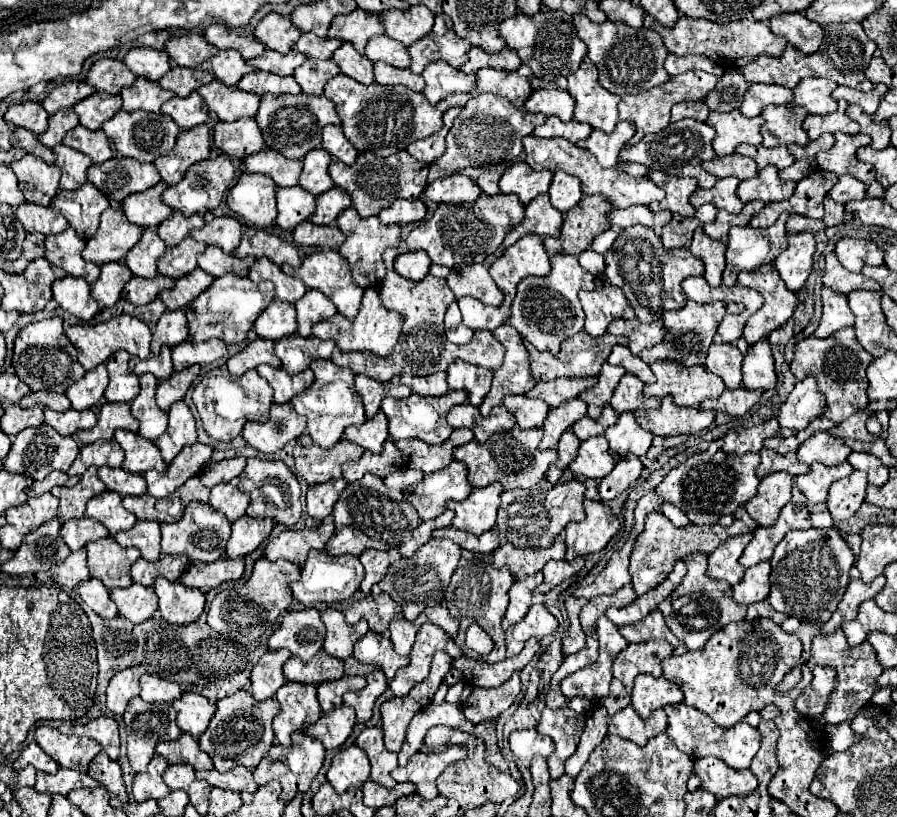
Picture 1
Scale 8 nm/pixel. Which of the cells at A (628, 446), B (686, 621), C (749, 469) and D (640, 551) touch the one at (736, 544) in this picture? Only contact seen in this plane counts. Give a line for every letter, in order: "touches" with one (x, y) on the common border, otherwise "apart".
A: apart
B: touches (713, 577)
C: apart
D: touches (729, 537)

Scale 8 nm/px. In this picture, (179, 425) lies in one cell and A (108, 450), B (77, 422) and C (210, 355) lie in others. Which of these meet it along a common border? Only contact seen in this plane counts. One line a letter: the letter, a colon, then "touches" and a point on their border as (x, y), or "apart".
A: apart
B: apart
C: apart

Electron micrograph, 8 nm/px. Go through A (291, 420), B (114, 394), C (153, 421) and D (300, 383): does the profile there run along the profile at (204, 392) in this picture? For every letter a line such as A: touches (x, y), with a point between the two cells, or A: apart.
A: touches (257, 421)
B: apart
C: apart
D: touches (267, 382)

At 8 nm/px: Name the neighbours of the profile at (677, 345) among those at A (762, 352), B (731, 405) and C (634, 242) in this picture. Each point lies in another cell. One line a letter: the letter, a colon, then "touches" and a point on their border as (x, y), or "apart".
A: apart
B: apart
C: touches (674, 310)

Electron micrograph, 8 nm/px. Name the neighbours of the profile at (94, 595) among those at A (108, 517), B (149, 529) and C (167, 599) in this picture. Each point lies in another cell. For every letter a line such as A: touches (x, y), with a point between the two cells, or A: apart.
A: apart
B: apart
C: apart

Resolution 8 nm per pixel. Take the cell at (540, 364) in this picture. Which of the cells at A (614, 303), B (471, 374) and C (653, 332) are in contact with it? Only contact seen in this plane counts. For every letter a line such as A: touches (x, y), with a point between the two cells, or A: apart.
A: touches (592, 336)
B: apart
C: touches (619, 334)

